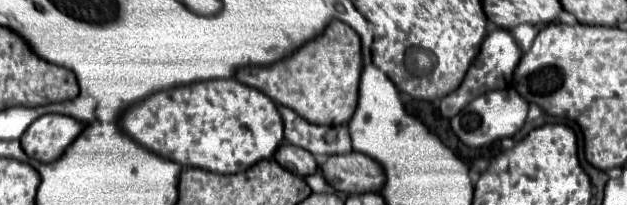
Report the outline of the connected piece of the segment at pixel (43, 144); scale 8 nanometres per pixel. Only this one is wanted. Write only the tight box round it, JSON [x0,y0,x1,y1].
[21,114,85,162]

